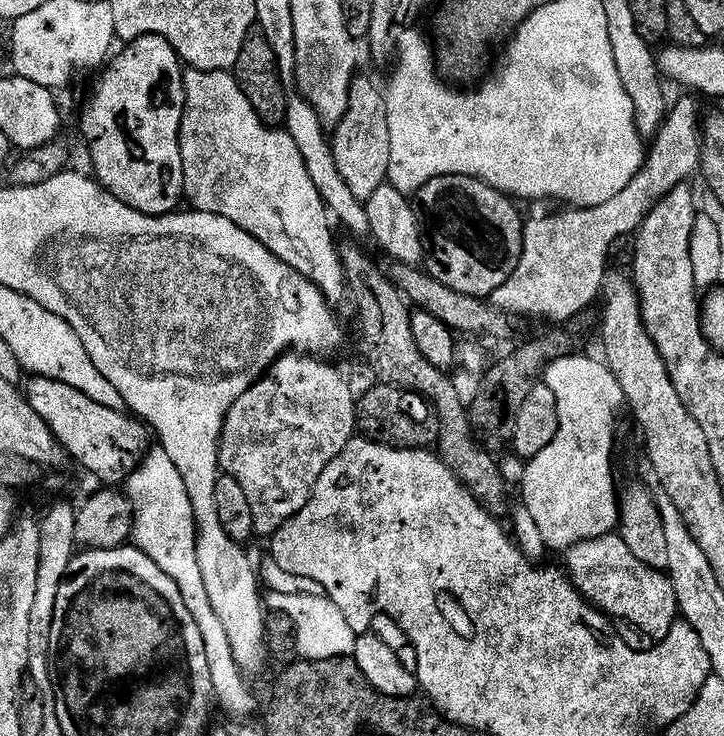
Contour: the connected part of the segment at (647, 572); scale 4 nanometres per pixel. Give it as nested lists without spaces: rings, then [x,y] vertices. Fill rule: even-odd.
[[[619,534],[583,540],[567,549],[566,571],[572,585],[613,621],[625,620],[640,632],[645,632],[652,642],[667,641],[672,627],[678,623],[680,607],[672,577],[667,571],[652,569],[634,558]]]

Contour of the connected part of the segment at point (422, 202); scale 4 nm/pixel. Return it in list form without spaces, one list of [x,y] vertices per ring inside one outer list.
[[[439,176],[415,193],[414,204],[424,235],[422,267],[442,286],[450,286],[458,294],[491,298],[518,270],[526,220],[505,193],[473,176]]]

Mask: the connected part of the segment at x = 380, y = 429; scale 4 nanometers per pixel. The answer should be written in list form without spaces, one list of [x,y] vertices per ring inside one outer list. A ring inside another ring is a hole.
[[[377,383],[356,406],[357,429],[367,439],[388,448],[428,450],[440,439],[440,420],[432,403],[410,388],[395,388],[393,384]]]

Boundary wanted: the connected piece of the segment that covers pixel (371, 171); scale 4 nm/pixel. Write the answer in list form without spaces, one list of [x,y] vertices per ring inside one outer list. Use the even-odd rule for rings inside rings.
[[[364,74],[357,75],[350,86],[350,106],[346,110],[342,122],[334,129],[332,149],[334,150],[334,162],[338,162],[338,170],[346,182],[346,186],[350,186],[354,198],[367,202],[370,194],[374,194],[374,190],[378,190],[378,186],[386,183],[390,170],[390,126],[384,109],[384,93],[379,83],[376,85],[370,77],[364,76]]]

